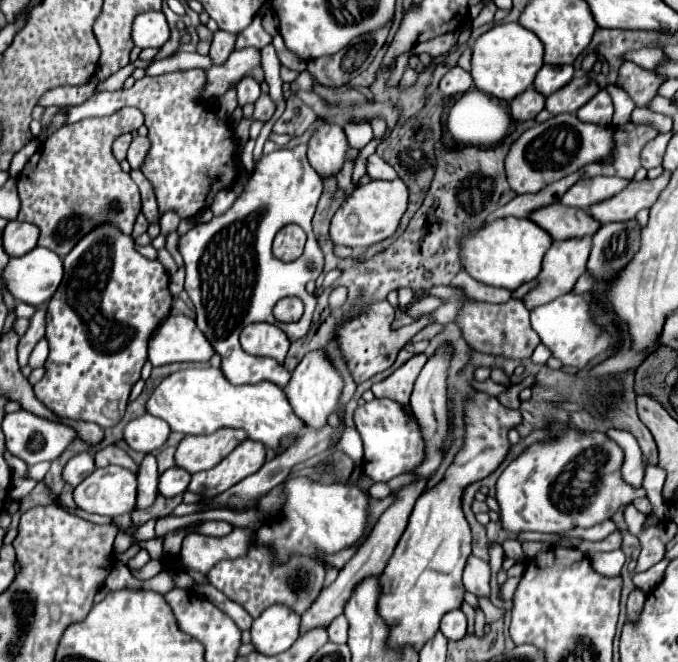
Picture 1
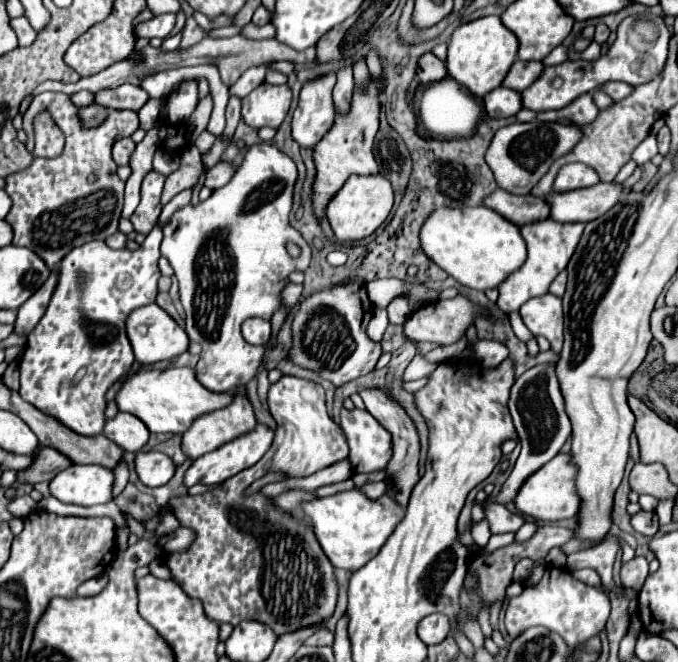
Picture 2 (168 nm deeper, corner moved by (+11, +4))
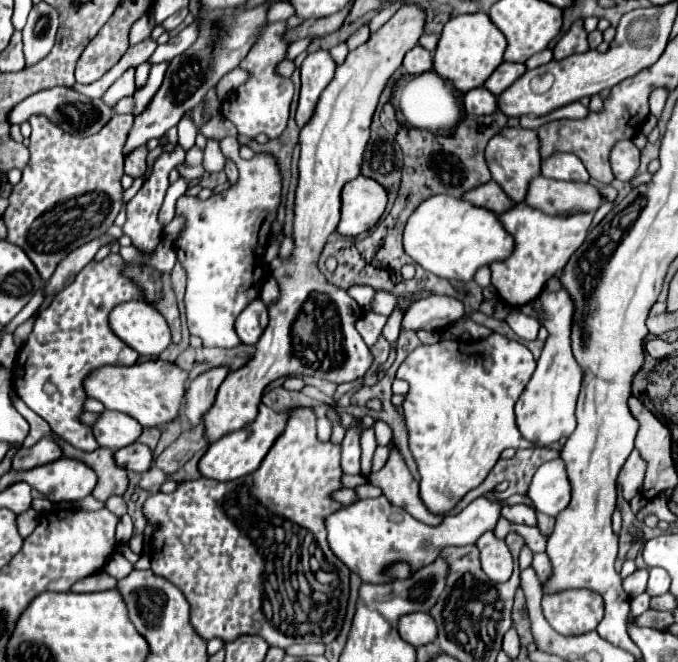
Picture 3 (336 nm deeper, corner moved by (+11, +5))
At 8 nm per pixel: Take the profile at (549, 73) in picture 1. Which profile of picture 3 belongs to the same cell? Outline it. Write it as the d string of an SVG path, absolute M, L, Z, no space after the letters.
M503 62L485 82L485 88L491 90L493 94L503 94L517 78L523 76L525 72L525 64L511 64L511 62Z

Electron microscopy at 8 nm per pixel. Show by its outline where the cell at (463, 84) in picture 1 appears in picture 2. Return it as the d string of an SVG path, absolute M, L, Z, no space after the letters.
M423 53L417 61L417 77L423 85L433 83L433 81L441 81L447 77L445 63L439 61L433 53Z

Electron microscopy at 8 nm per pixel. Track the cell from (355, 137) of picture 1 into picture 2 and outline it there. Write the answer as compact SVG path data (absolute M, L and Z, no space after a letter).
M347 65L347 67L341 67L339 69L337 83L335 83L335 89L333 89L333 101L335 101L335 107L341 113L347 111L351 89L353 89L353 67Z

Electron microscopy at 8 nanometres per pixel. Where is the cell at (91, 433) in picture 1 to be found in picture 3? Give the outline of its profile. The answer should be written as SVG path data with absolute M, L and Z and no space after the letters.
M53 436L53 438L55 438L55 442L59 442L63 456L81 460L89 468L95 470L99 482L97 482L97 488L93 490L93 496L97 500L105 502L109 496L113 496L113 494L121 496L127 490L127 470L117 466L113 450L97 448L93 452L83 452L83 450L77 450L75 446L69 446L63 438L57 438L57 436Z

